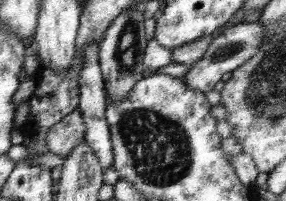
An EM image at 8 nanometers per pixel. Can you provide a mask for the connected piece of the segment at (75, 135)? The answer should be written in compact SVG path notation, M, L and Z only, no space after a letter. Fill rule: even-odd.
M79 110L73 112L65 120L61 120L51 128L47 135L48 149L56 155L68 156L86 135L83 114Z

